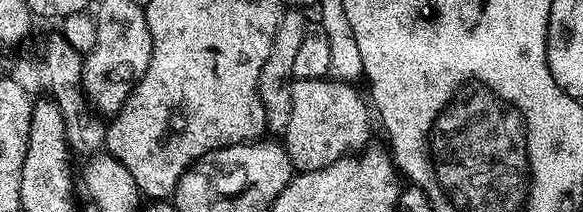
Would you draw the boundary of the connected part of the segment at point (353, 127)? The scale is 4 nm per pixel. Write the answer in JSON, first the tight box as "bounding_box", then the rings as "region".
{"bounding_box":[283,77,371,172],"region":[[[332,77],[324,79],[294,79],[291,85],[291,121],[283,132],[283,146],[298,172],[323,169],[335,161],[366,150],[369,139],[371,107],[366,96],[356,91],[354,84]]]}

